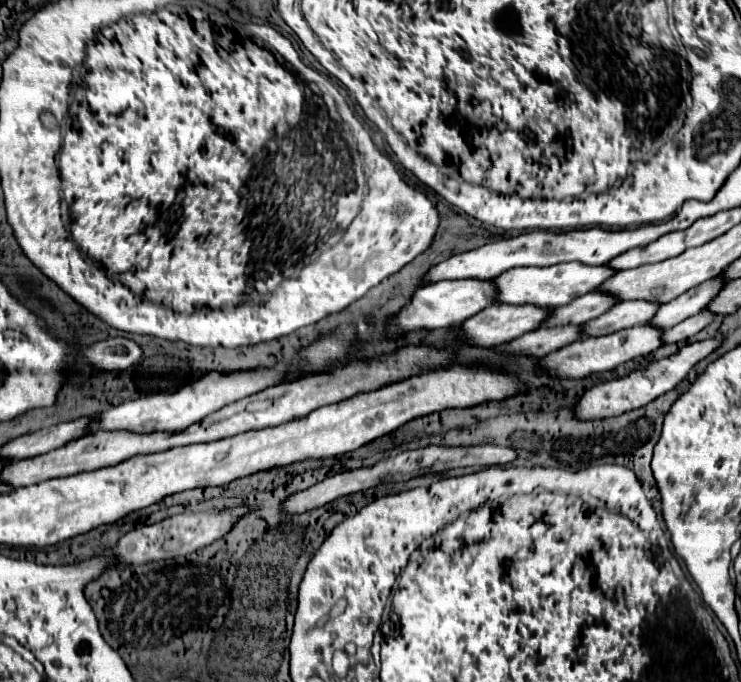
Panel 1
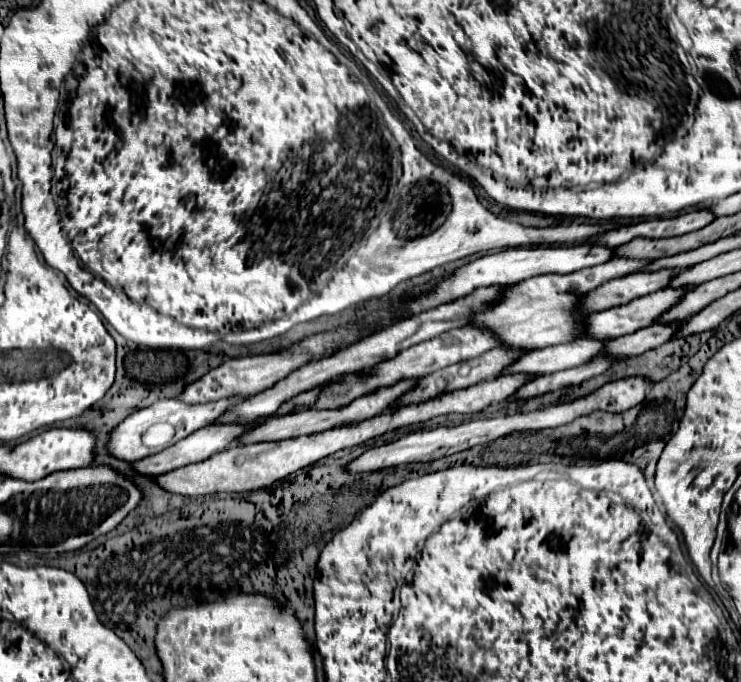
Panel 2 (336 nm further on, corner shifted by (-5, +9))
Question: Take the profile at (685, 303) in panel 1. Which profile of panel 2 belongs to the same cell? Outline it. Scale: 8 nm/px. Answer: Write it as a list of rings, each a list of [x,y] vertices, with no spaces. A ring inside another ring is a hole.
[[[591,336],[559,344],[559,346],[547,346],[541,350],[533,350],[525,356],[521,356],[519,362],[511,364],[509,372],[529,372],[529,374],[553,374],[559,370],[575,368],[579,364],[585,364],[587,360],[599,356],[603,352],[603,346],[607,340],[597,340]]]

